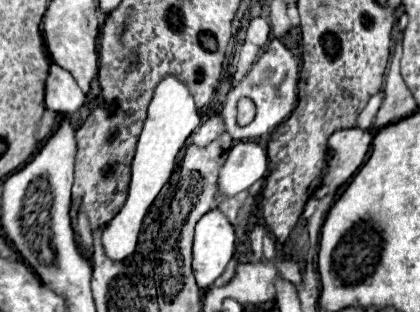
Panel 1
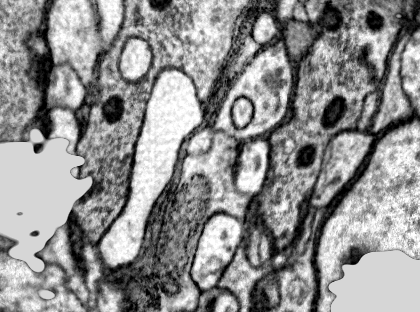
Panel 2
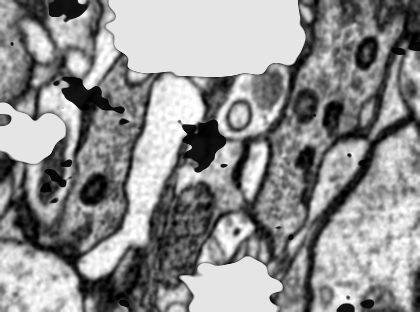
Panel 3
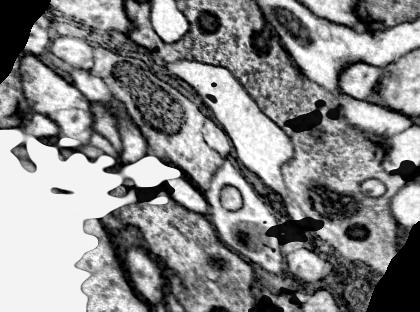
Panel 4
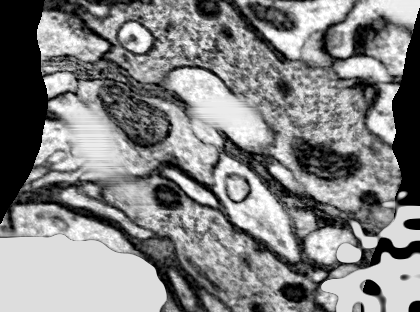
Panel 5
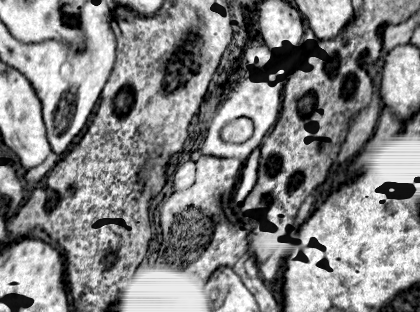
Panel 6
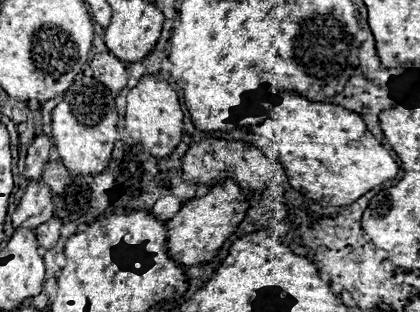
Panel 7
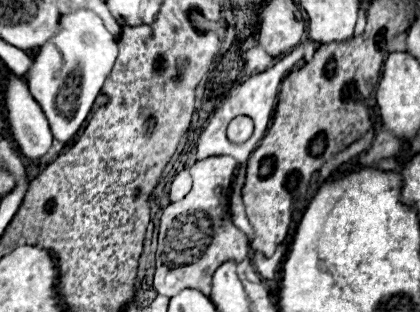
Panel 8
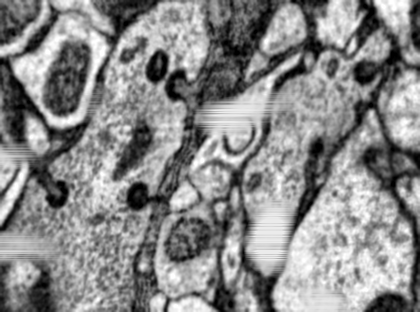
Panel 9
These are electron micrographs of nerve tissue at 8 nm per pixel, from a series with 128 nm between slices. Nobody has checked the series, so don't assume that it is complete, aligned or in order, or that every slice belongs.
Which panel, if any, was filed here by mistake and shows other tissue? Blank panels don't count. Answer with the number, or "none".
7

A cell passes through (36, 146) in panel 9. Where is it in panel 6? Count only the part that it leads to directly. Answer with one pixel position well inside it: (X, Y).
(18, 113)

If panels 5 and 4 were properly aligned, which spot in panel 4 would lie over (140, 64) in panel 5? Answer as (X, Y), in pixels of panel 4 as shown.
(167, 50)

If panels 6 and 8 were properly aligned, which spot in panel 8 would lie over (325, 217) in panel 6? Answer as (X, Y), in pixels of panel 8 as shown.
(327, 215)

